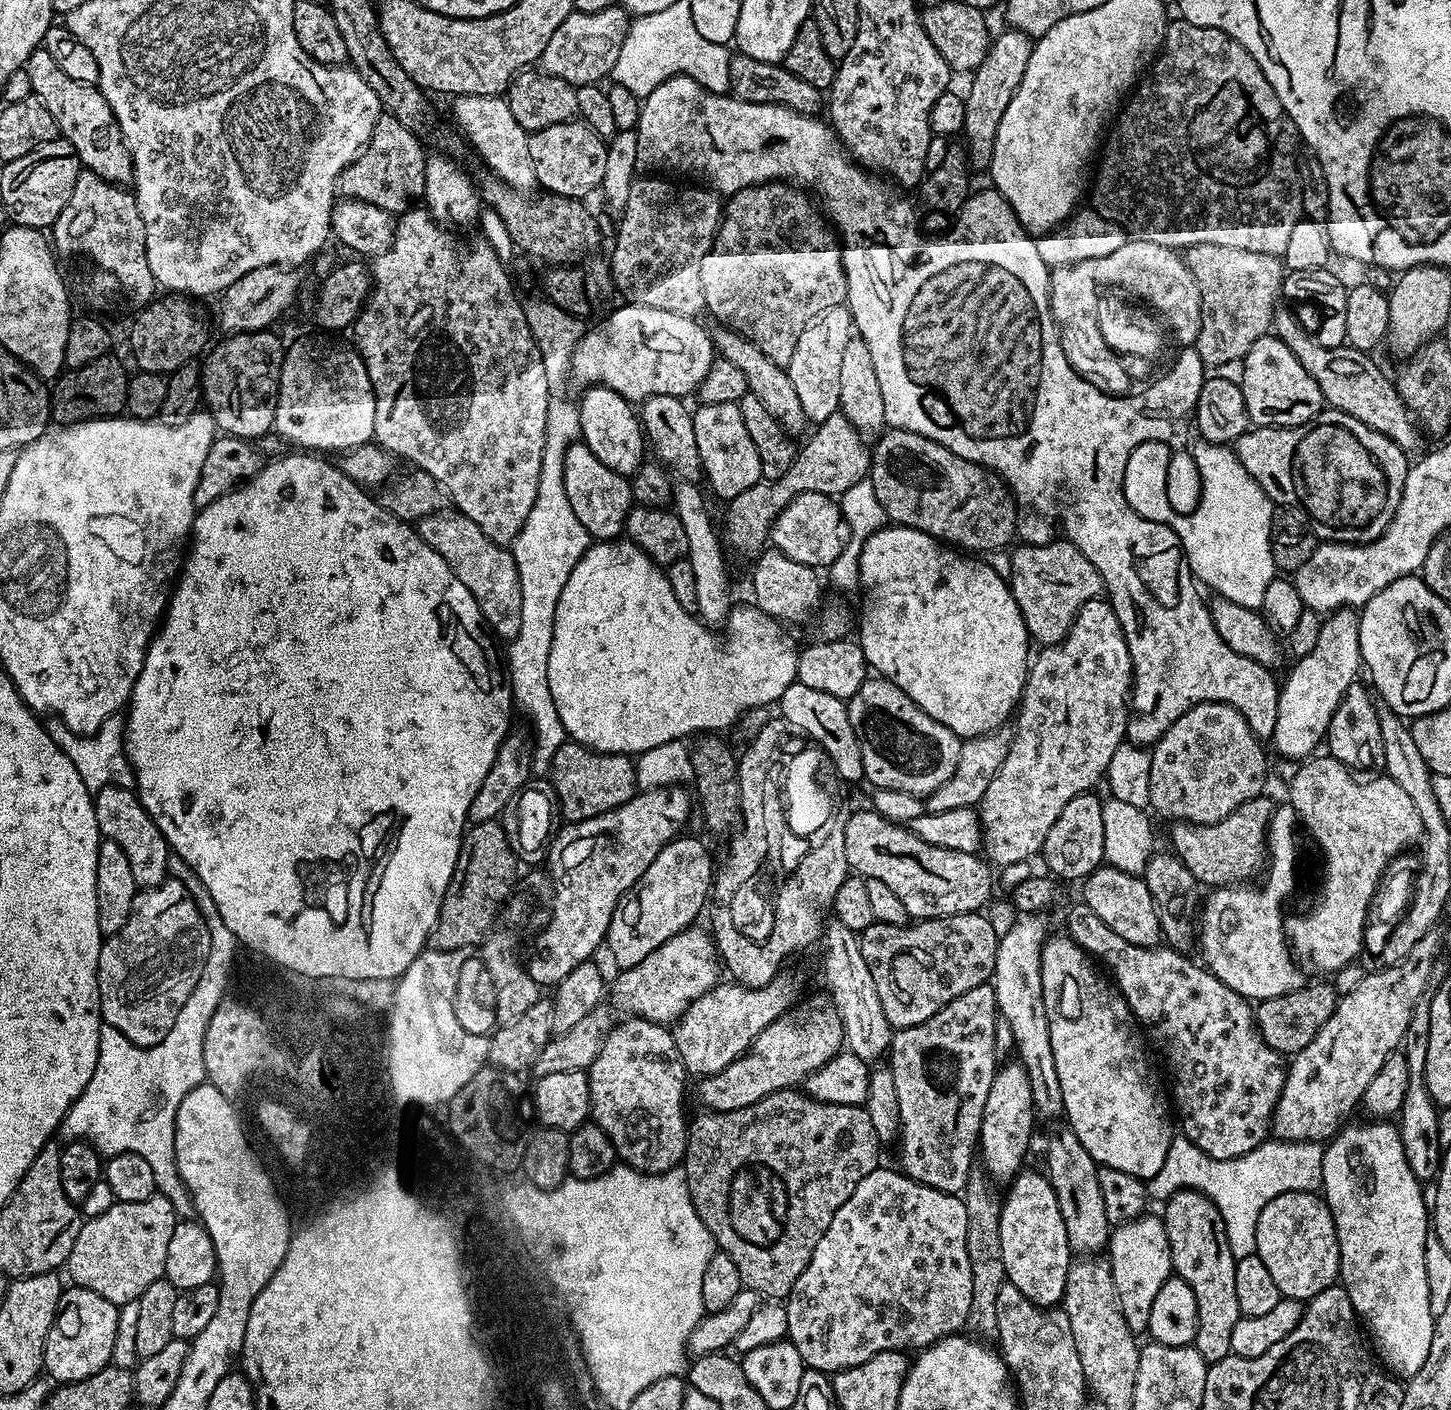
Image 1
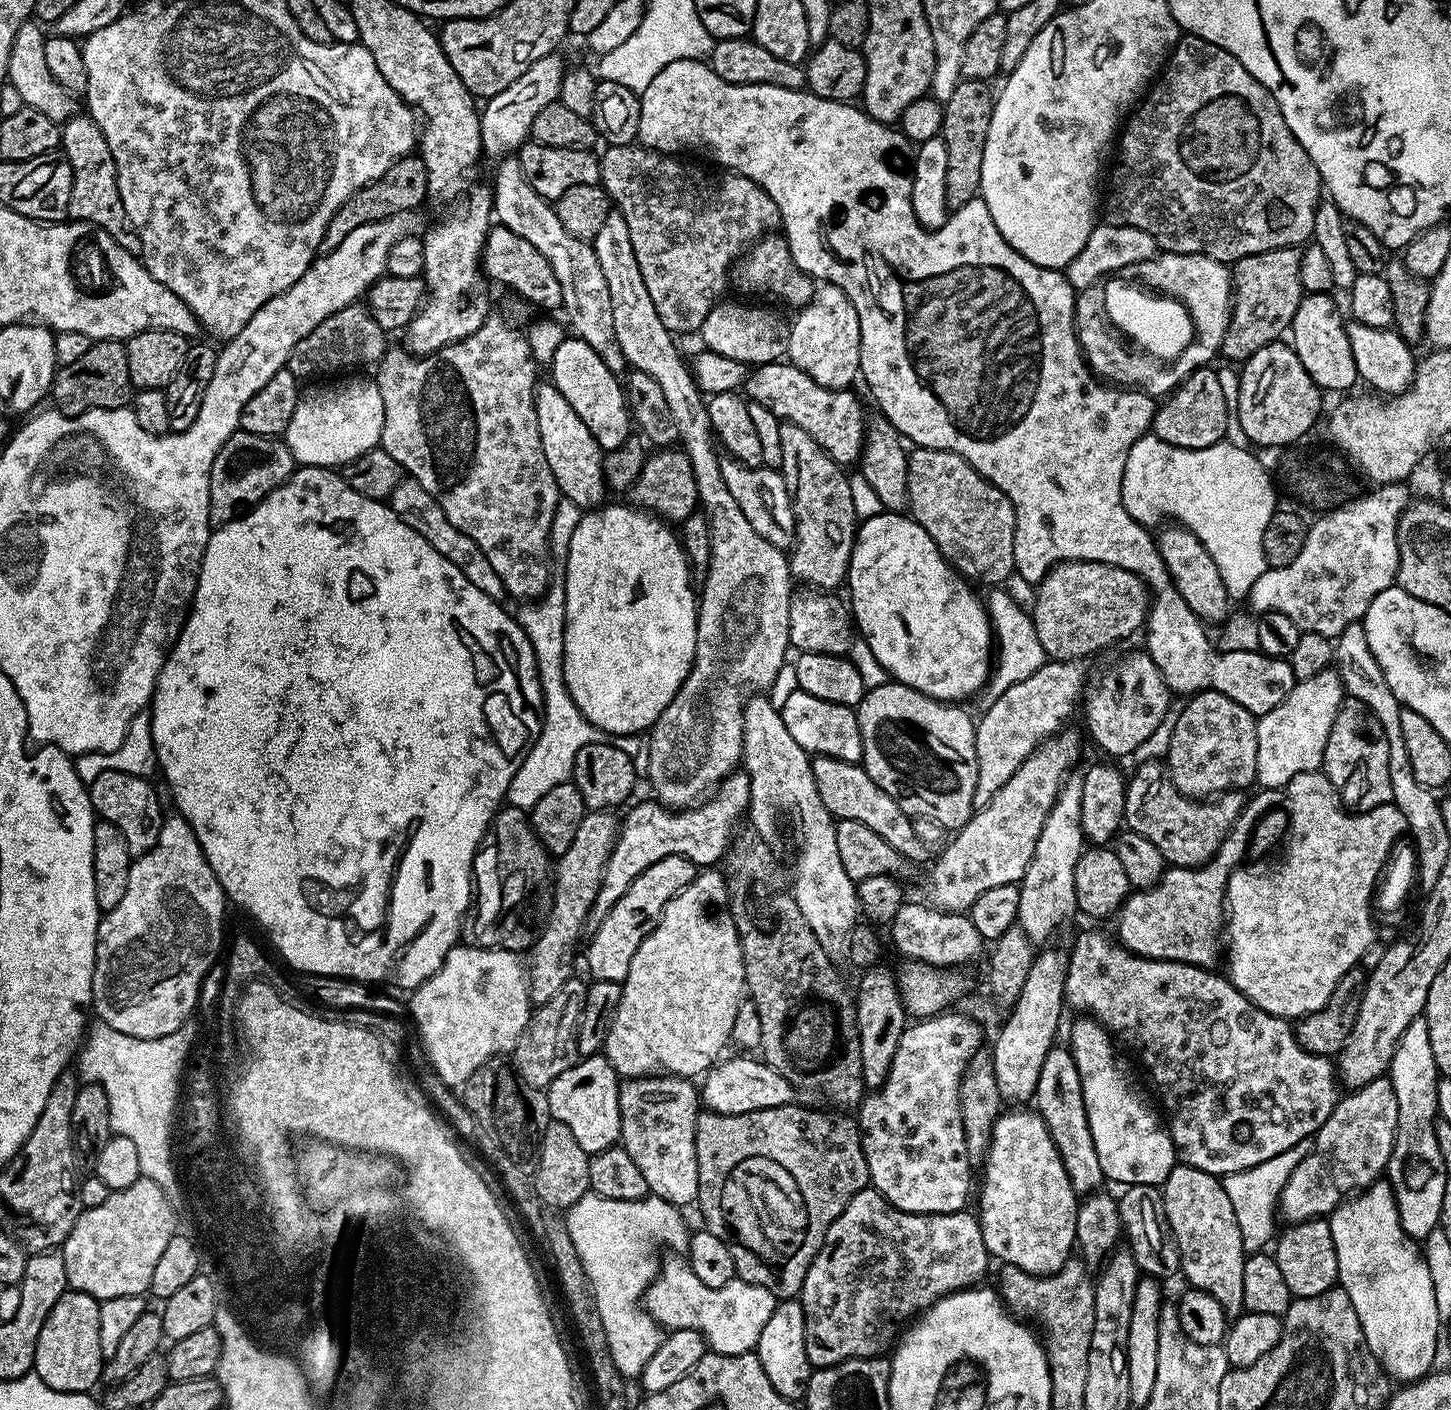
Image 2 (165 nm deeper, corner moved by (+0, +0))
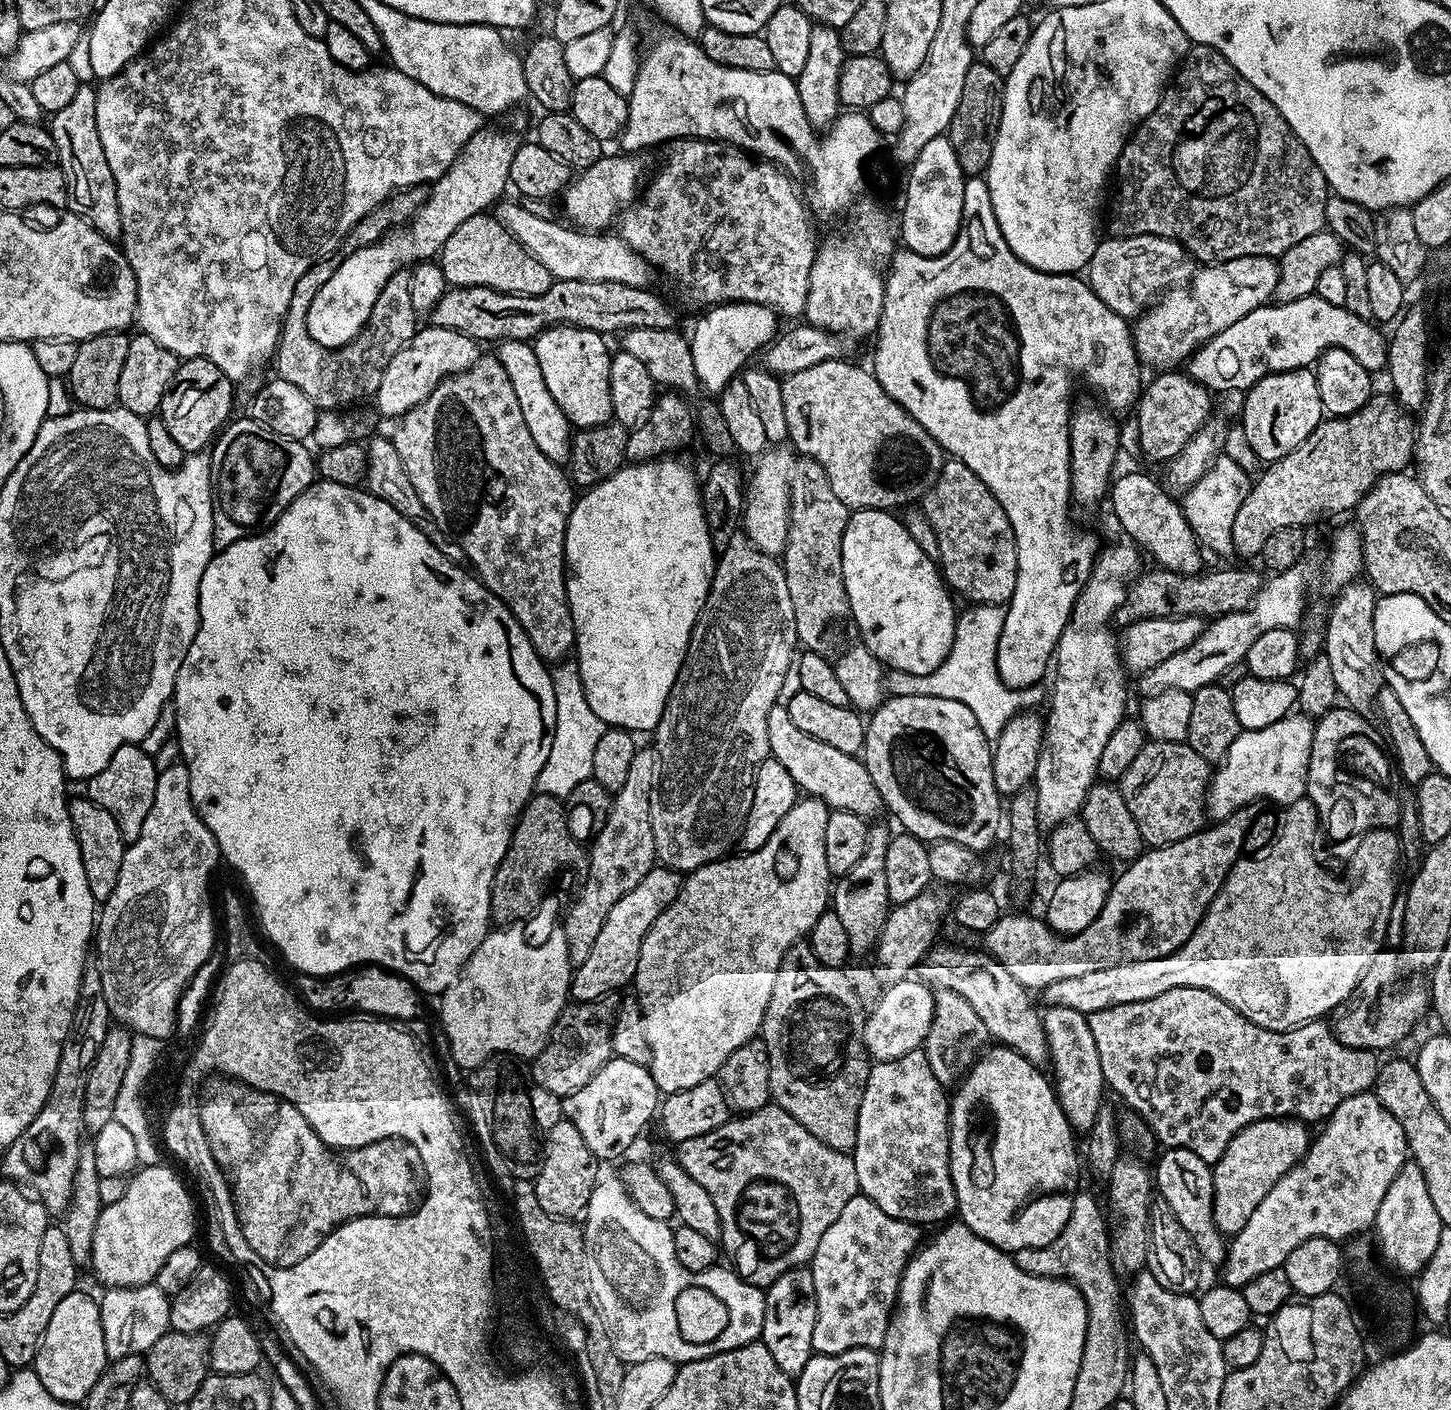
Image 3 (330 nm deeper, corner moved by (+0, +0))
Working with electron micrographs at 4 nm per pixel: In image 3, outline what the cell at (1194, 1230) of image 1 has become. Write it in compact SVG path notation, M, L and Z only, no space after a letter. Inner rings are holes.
M1164 1148L1160 1161L1154 1164L1154 1188L1164 1199L1166 1207L1172 1211L1172 1216L1188 1231L1190 1239L1196 1243L1196 1248L1216 1266L1223 1265L1228 1254L1228 1244L1223 1232L1218 1230L1214 1222L1214 1186L1212 1185L1212 1168L1194 1150L1185 1148Z

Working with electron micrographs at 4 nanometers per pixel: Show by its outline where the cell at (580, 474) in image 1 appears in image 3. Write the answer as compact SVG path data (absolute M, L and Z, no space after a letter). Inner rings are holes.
M502 340L499 341L497 348L500 349L495 349L494 355L502 362L507 376L510 377L510 386L514 386L518 406L522 406L522 418L526 421L538 450L542 450L542 454L546 454L546 458L550 458L555 464L567 465L568 455L572 449L574 426L566 418L566 414L562 414L562 406L554 402L550 389L546 387L546 377L538 366L535 347L526 340Z

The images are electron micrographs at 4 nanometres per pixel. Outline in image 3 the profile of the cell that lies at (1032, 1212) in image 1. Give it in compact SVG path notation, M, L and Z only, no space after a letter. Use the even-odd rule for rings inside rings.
M992 1046L976 1057L975 1064L955 1085L956 1093L953 1091L950 1096L950 1127L948 1130L950 1134L950 1174L956 1191L959 1219L967 1228L974 1230L974 1234L986 1238L986 1242L998 1246L1009 1254L1015 1254L1018 1250L1026 1250L1034 1246L1046 1246L1050 1242L1054 1242L1054 1238L1058 1238L1058 1234L1062 1234L1062 1226L1066 1226L1066 1222L1070 1218L1072 1198L1078 1191L1076 1183L1080 1180L1082 1160L1081 1157L1080 1160L1076 1157L1075 1138L1077 1139L1077 1137L1074 1135L1071 1122L1066 1118L1066 1114L1058 1102L1055 1087L1050 1083L1049 1077L1047 1075L1044 1077L1044 1075L1045 1073L1041 1069L1035 1068L1021 1052L1016 1052L1013 1048Z

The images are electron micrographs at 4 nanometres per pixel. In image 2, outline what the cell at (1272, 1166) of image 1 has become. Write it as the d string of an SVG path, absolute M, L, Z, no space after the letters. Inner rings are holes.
M1303 1140L1290 1146L1290 1150L1282 1150L1282 1154L1278 1154L1258 1166L1247 1168L1241 1172L1232 1172L1223 1177L1222 1183L1226 1190L1226 1198L1230 1198L1230 1206L1234 1206L1234 1214L1238 1218L1238 1230L1242 1230L1242 1246L1245 1253L1259 1252L1267 1249L1273 1243L1278 1232L1276 1220L1278 1221L1282 1190L1286 1186L1290 1174L1294 1174L1294 1166L1298 1166L1298 1162L1302 1162L1302 1158L1306 1158L1306 1154L1311 1152L1312 1140Z

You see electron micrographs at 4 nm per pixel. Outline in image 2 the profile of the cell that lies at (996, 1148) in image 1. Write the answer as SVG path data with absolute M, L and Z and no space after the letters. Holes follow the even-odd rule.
M1045 947L1045 952L1035 953L1030 970L1026 974L1026 986L1018 994L1012 1012L1003 1017L1000 1033L990 1045L994 1062L994 1078L998 1080L1001 1101L1013 1100L1013 1105L1024 1106L1033 1099L1038 1086L1038 1074L1042 1074L1042 1062L1057 1043L1056 1031L1060 1028L1060 1011L1065 1011L1064 983L1068 973L1068 952L1060 948Z

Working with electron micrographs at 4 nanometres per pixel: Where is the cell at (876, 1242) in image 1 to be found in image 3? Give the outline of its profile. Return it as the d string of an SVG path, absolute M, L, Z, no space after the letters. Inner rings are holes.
M858 1194L846 1202L830 1230L822 1234L810 1267L816 1295L816 1325L812 1351L821 1356L842 1354L855 1348L879 1349L900 1292L904 1267L921 1247L921 1229L890 1218L869 1196Z

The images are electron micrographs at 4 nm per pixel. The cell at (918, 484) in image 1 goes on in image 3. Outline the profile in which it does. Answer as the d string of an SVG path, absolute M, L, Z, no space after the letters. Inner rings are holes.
M945 459L942 470L934 482L934 486L925 494L922 501L922 510L934 526L934 535L938 537L940 558L939 567L951 591L957 597L965 596L966 601L975 604L1007 605L1014 594L1014 582L1018 570L1018 550L1014 530L1010 526L1010 518L1006 518L1006 510L990 494L990 486L974 474L974 470L960 460Z

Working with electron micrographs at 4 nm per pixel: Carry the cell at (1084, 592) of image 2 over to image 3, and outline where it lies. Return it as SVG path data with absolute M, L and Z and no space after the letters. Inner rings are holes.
M1159 566L1153 569L1153 572L1141 571L1127 589L1126 603L1122 609L1125 621L1144 620L1147 616L1215 618L1240 612L1252 605L1262 583L1262 576L1252 568L1224 568L1221 572L1205 571L1195 576L1166 572Z

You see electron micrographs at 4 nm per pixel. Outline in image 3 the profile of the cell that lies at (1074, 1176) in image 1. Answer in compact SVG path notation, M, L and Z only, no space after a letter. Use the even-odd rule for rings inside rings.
M1070 1006L1045 1007L1042 1015L1056 1097L1073 1129L1077 1133L1086 1134L1094 1126L1094 1120L1098 1118L1098 1110L1106 1100L1102 1062L1098 1062L1098 1045L1094 1043L1090 1022L1086 1016L1078 1010L1072 1010Z

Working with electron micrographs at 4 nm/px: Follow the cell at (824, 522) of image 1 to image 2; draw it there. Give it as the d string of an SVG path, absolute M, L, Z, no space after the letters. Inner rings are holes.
M731 458L721 459L722 478L726 478L726 486L738 506L742 506L742 514L746 514L750 526L766 538L775 548L791 549L796 534L796 518L792 514L792 493L786 486L783 475L777 469L747 468L742 462Z

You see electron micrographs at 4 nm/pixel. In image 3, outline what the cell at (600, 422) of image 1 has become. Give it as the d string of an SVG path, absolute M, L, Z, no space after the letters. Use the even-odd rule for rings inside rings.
M560 324L556 328L547 328L534 341L538 366L546 377L546 387L550 389L554 402L562 406L562 414L566 414L566 418L577 429L602 426L612 420L610 402L612 352L604 340L607 339L594 330Z

